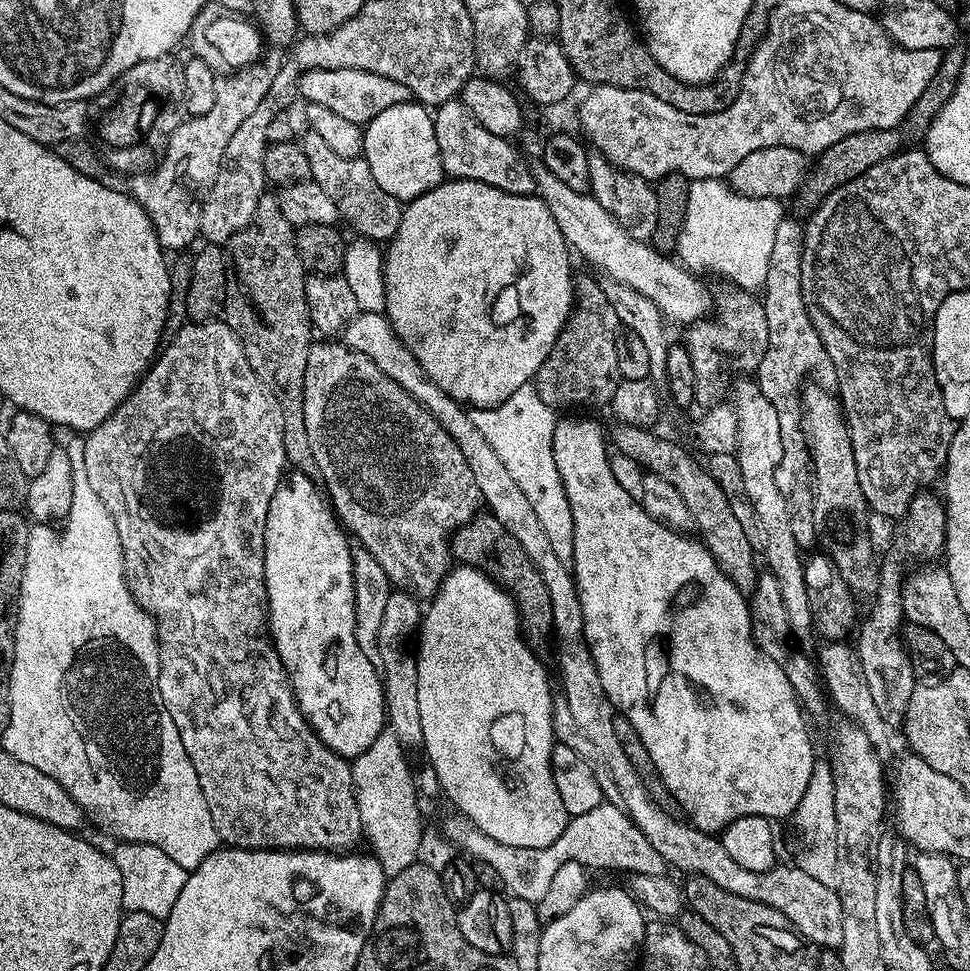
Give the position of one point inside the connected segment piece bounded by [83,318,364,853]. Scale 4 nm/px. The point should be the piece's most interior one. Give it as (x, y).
(187, 464)

